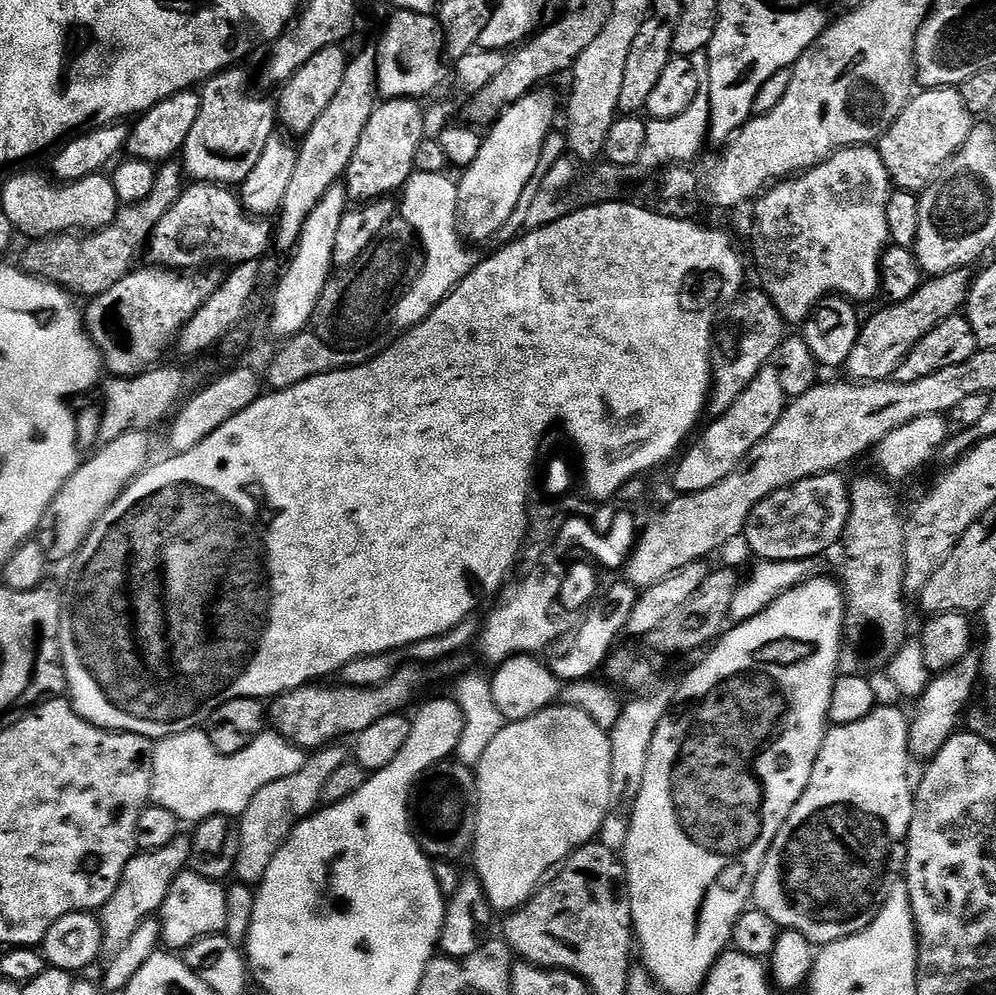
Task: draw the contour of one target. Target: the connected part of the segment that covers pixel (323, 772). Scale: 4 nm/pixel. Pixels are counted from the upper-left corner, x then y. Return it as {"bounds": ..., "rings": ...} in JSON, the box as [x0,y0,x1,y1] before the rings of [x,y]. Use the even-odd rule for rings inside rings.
{"bounds":[235,746,346,886],"rings":[[[325,746],[313,751],[298,770],[298,774],[290,774],[290,778],[278,778],[278,782],[270,782],[270,786],[262,786],[254,798],[250,798],[250,806],[238,818],[241,848],[238,850],[235,879],[239,883],[258,886],[266,878],[266,870],[270,870],[270,862],[274,862],[274,854],[307,816],[321,807],[320,799],[326,781],[337,773],[338,766],[346,763],[346,756],[340,746]]]}

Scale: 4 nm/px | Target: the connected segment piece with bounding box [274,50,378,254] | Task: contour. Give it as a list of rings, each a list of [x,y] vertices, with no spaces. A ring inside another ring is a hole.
[[[360,52],[348,61],[346,78],[342,78],[342,87],[334,94],[330,106],[319,116],[318,122],[310,126],[310,130],[299,141],[296,157],[298,166],[294,166],[294,175],[290,187],[286,189],[286,198],[278,213],[280,228],[275,229],[274,244],[285,254],[291,253],[300,241],[302,230],[310,214],[318,202],[322,202],[322,194],[330,190],[330,186],[341,183],[345,179],[350,158],[354,158],[354,150],[358,150],[358,142],[362,142],[362,130],[366,130],[366,122],[370,122],[370,114],[374,114],[378,103],[376,90],[376,53]]]

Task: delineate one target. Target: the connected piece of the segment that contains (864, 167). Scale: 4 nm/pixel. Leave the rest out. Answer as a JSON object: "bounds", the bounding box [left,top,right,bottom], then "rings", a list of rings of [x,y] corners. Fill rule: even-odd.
{"bounds":[752,146,894,325],"rings":[[[861,146],[836,152],[829,160],[823,160],[817,168],[811,168],[808,172],[802,172],[795,178],[781,180],[780,183],[773,184],[755,201],[756,221],[752,224],[752,256],[756,259],[757,270],[760,271],[761,282],[759,281],[759,283],[762,285],[762,290],[774,302],[774,306],[780,311],[785,322],[789,325],[803,325],[804,321],[812,315],[817,304],[830,296],[842,296],[853,302],[861,302],[860,300],[868,300],[872,295],[877,295],[880,292],[880,259],[885,248],[890,244],[886,226],[886,202],[888,195],[893,190],[894,185],[888,177],[886,162],[882,162],[879,151],[872,146]]]}

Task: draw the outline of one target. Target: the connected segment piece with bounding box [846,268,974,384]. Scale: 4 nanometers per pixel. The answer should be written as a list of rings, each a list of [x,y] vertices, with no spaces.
[[[959,268],[941,276],[925,279],[920,288],[902,302],[889,303],[888,308],[880,308],[872,317],[865,319],[860,325],[858,342],[854,342],[854,350],[850,350],[850,358],[846,365],[851,379],[869,384],[875,380],[891,380],[895,377],[898,366],[946,318],[957,315],[967,305],[968,290],[972,286],[973,273],[968,268]]]

